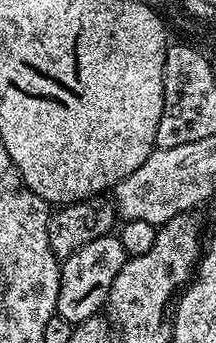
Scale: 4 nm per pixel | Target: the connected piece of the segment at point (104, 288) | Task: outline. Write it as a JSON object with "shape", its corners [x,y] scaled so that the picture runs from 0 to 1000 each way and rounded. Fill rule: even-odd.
{"shape":[[[532,685],[431,697],[394,708],[375,732],[338,732],[338,743],[287,752],[259,915],[329,939],[333,950],[444,921],[491,892],[523,813],[542,813],[542,790],[560,790],[588,752],[579,720],[560,720],[546,688]]]}

